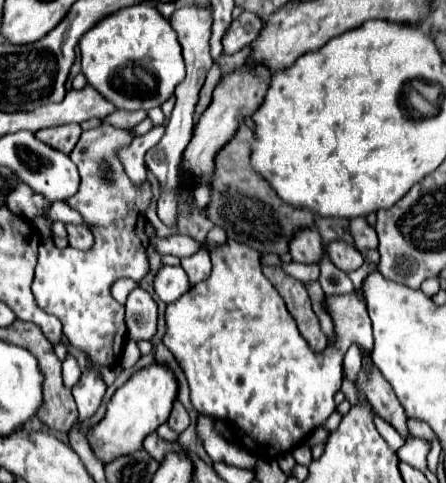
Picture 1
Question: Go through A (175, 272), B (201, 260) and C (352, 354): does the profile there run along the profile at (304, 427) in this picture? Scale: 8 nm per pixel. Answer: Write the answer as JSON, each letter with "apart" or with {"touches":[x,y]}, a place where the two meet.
{"A":{"touches":[180,296]},"B":{"touches":[211,267]},"C":{"touches":[344,356]}}

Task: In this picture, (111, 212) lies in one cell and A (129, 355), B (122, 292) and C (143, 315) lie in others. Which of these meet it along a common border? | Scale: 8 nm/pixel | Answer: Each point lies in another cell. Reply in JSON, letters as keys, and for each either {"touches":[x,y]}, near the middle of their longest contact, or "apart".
{"A":{"touches":[122,350]},"B":{"touches":[114,282]},"C":{"touches":[125,321]}}

